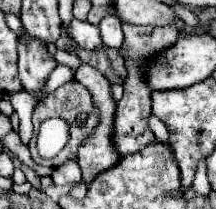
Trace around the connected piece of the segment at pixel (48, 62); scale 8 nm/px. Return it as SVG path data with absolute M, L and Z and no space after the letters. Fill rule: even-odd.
M20 35L20 59L18 59L18 71L20 81L24 85L24 91L34 93L36 97L44 97L44 85L50 77L50 73L58 67L54 59L48 57L48 51L44 45L38 45L38 41ZM24 39L24 41L22 41Z

